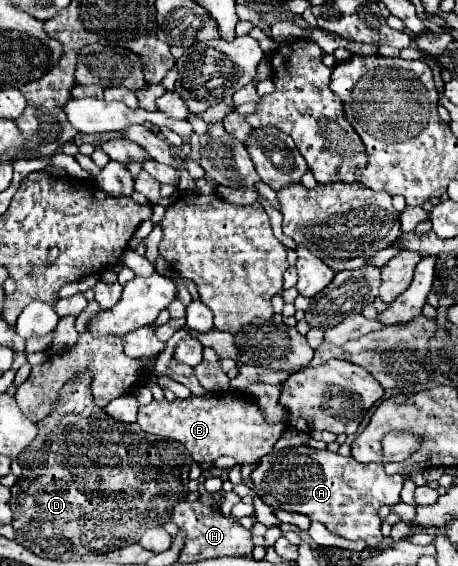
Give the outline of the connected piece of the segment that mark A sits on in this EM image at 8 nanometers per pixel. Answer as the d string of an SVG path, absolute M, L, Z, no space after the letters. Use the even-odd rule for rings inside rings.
M300 445L264 457L256 465L252 481L266 505L304 513L310 521L318 521L350 541L362 539L368 547L378 547L384 537L376 511L380 505L400 503L400 491L406 479L404 475L384 475L382 463L358 463L352 457ZM262 467L266 467L266 471L262 471Z

